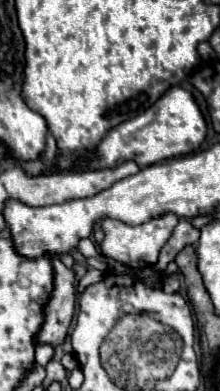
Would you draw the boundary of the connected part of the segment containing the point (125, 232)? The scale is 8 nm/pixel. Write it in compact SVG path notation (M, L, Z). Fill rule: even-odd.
M166 213L164 217L160 219L152 219L148 223L142 223L138 227L130 227L122 221L116 221L116 219L104 219L102 221L102 229L104 229L104 241L100 245L102 249L102 255L106 257L112 257L132 269L148 269L150 265L156 263L158 259L158 253L160 249L164 247L164 243L170 239L174 227L178 225L178 217L172 215L172 213Z

